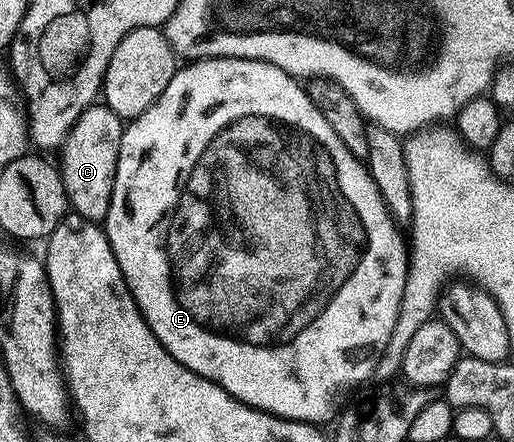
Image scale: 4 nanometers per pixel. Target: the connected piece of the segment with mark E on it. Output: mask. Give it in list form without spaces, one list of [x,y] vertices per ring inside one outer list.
[[[204,57],[201,59],[191,60],[183,64],[183,67],[175,68],[172,75],[172,83],[164,87],[160,99],[148,107],[139,117],[133,118],[123,128],[122,138],[120,139],[120,159],[116,167],[116,183],[112,191],[112,203],[108,207],[108,215],[104,222],[106,238],[116,255],[116,263],[120,263],[122,278],[126,280],[126,286],[130,288],[130,293],[134,297],[134,302],[138,304],[138,309],[144,315],[148,327],[160,339],[160,343],[167,349],[170,354],[178,360],[181,365],[188,367],[196,375],[216,383],[228,395],[232,395],[238,401],[243,401],[245,405],[250,405],[253,409],[259,409],[265,413],[272,414],[273,417],[283,417],[289,421],[300,421],[303,423],[318,423],[314,421],[330,421],[334,417],[334,412],[339,412],[340,406],[336,404],[336,395],[346,393],[349,385],[358,385],[361,381],[370,381],[374,373],[374,364],[377,363],[378,357],[388,339],[392,335],[392,329],[396,327],[396,315],[400,307],[400,301],[404,295],[404,283],[406,282],[406,267],[408,264],[404,245],[402,245],[395,233],[396,227],[385,205],[382,202],[381,195],[377,191],[376,183],[371,177],[369,168],[359,158],[354,157],[344,143],[328,127],[328,119],[314,106],[309,92],[305,88],[301,89],[299,82],[291,77],[280,67],[276,67],[267,61],[257,61],[256,59],[244,59],[243,57]]]

